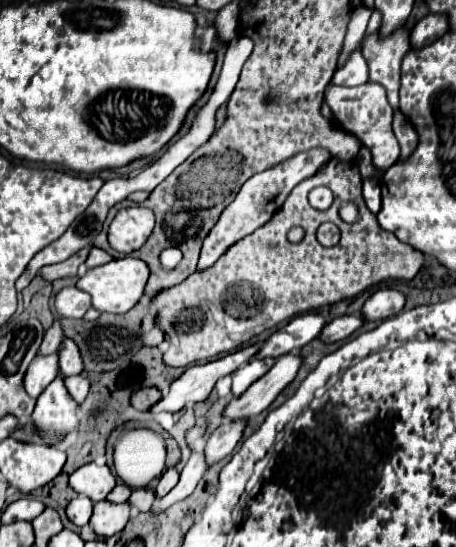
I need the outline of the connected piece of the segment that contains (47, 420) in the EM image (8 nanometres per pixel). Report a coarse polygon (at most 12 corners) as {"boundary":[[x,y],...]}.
{"boundary":[[61,376],[37,398],[31,424],[45,444],[77,430]]}

